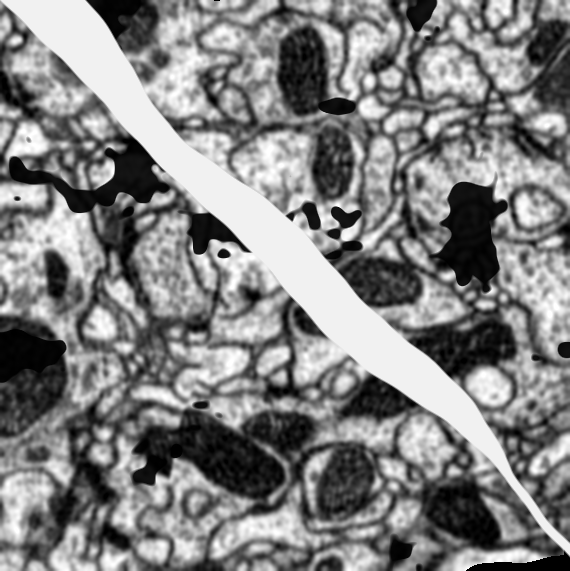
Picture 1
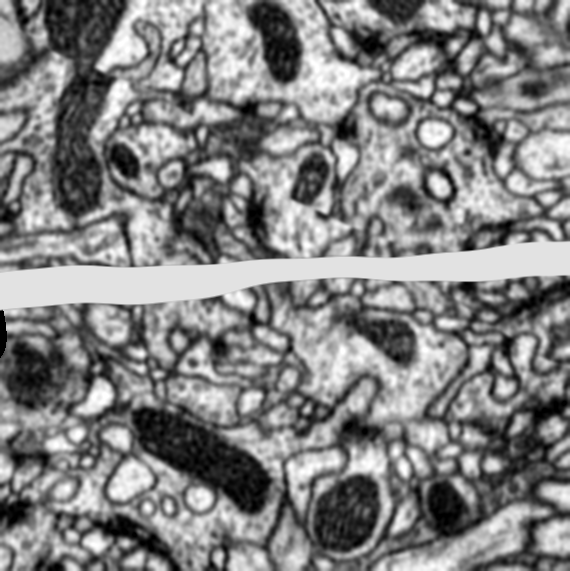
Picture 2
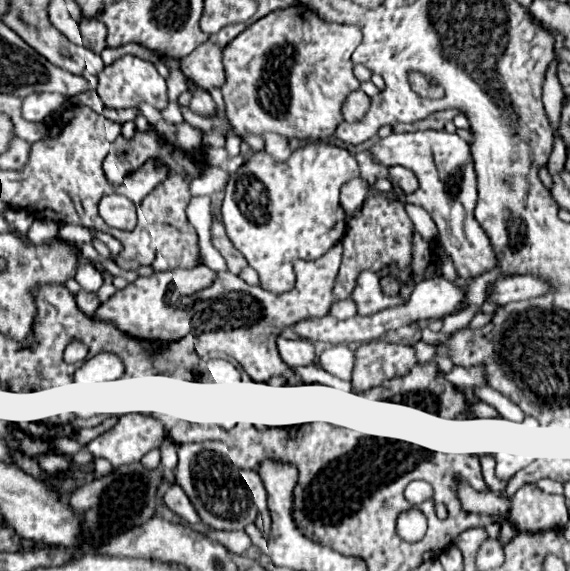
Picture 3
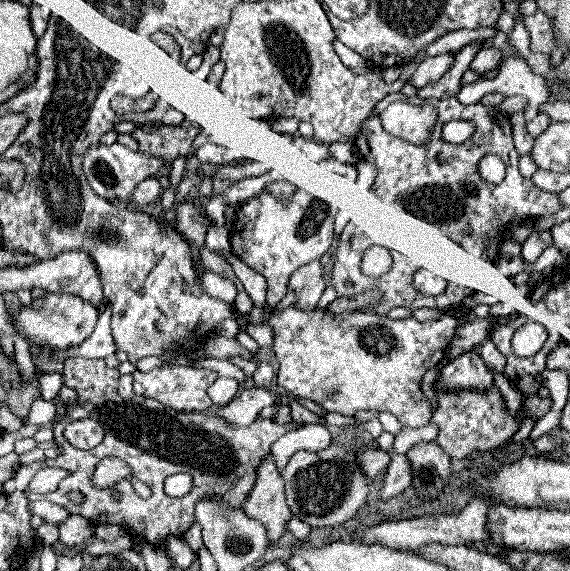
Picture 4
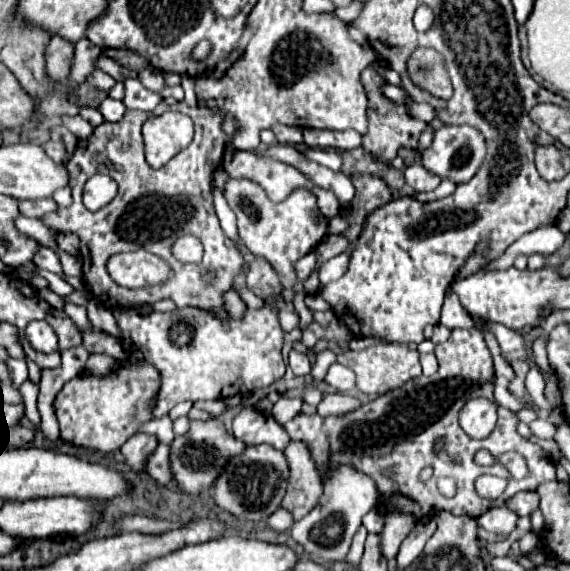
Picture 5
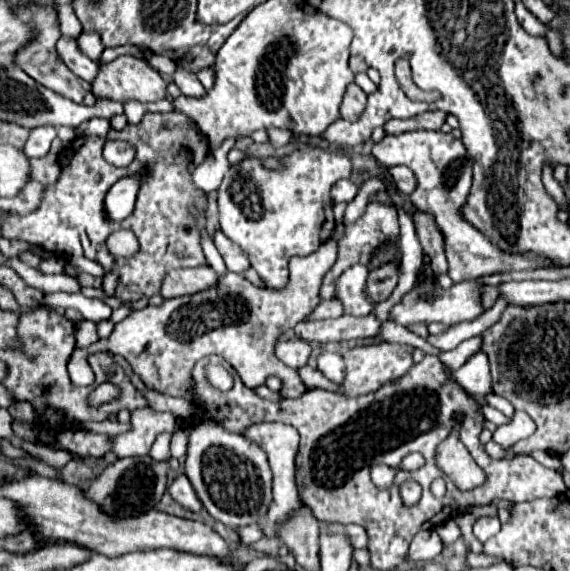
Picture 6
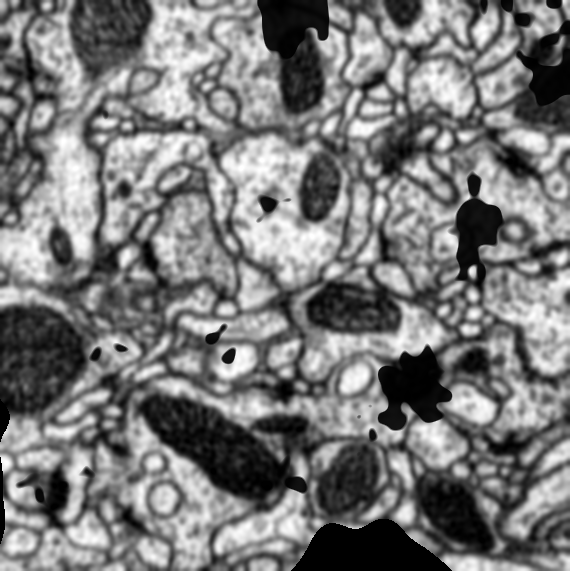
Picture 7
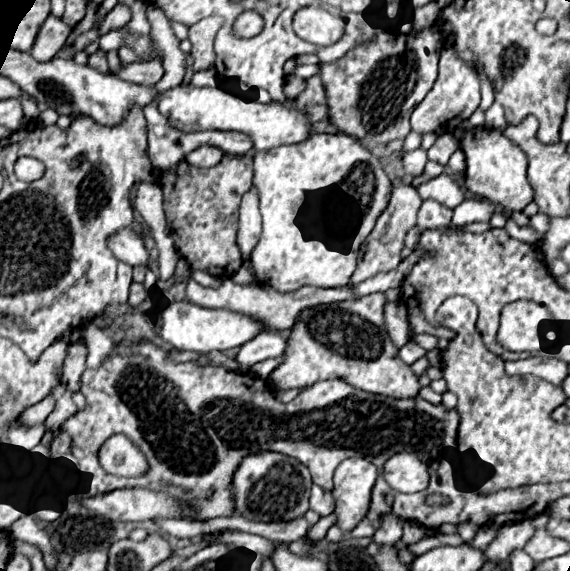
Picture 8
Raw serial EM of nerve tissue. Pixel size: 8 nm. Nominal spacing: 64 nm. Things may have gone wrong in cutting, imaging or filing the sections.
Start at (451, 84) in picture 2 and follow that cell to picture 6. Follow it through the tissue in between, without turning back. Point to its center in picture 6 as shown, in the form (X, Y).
(8, 95)

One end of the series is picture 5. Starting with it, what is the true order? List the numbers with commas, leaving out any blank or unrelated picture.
5, 4, 2, 6, 3, 7, 1, 8

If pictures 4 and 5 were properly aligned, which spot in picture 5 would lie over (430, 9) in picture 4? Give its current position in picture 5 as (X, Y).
(146, 20)

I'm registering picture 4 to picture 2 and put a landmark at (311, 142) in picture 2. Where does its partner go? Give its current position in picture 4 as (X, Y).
(331, 156)

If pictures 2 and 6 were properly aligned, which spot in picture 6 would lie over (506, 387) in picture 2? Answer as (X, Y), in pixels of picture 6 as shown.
(77, 365)

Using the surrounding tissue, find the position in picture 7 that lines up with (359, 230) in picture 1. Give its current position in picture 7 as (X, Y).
(339, 253)

